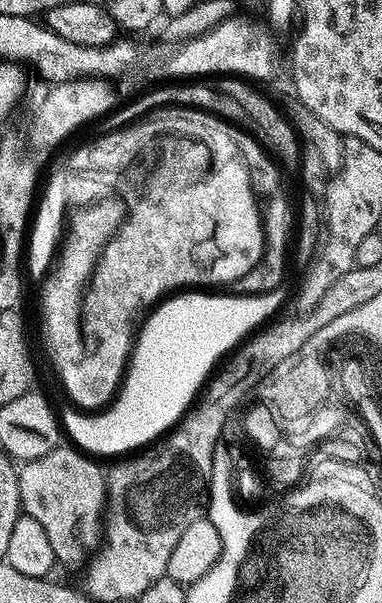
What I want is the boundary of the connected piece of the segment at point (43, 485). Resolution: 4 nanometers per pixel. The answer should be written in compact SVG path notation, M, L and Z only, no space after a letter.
M57 447L19 468L19 502L26 515L41 522L56 561L67 568L87 568L87 559L100 551L105 540L105 509L109 504L107 477L90 455L71 448Z

